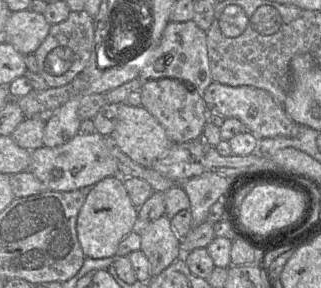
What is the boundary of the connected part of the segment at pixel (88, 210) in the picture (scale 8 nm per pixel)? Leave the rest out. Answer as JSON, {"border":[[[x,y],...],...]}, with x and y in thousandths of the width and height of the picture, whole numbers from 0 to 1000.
{"border":[[[377,611],[330,615],[302,632],[268,681],[240,760],[243,833],[265,892],[361,892],[374,840],[417,799],[430,722],[408,701],[383,625]]]}

